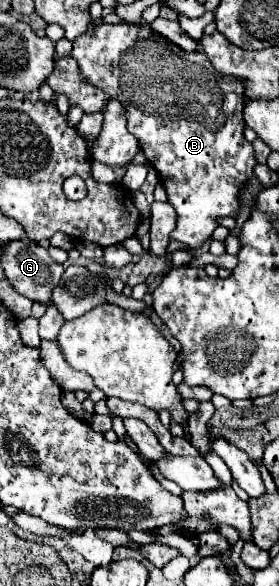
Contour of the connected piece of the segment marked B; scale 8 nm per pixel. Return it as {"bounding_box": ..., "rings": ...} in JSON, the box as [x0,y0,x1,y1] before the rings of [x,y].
{"bounding_box":[72,23,258,249],"rings":[[[102,23],[92,35],[84,33],[76,37],[72,57],[80,67],[82,81],[96,85],[108,99],[118,99],[124,105],[128,131],[138,139],[148,163],[158,171],[160,183],[168,193],[168,203],[178,213],[176,229],[170,235],[172,239],[188,245],[190,249],[198,249],[212,237],[220,217],[238,217],[242,189],[252,177],[256,177],[254,165],[258,161],[254,157],[252,143],[248,143],[242,133],[246,95],[228,91],[228,83],[224,83],[234,81],[234,77],[220,77],[204,53],[186,53],[166,37],[160,37],[160,33],[152,33],[148,25]]]}

